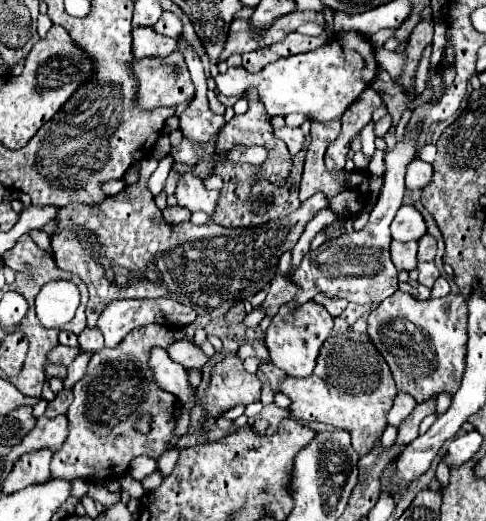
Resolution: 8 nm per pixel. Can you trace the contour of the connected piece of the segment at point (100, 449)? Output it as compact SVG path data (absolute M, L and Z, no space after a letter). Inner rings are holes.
M148 324L132 330L118 348L104 348L90 358L86 376L72 388L74 400L68 406L68 438L62 448L52 456L50 476L62 480L104 480L120 478L128 472L130 462L140 456L160 458L166 452L166 442L174 432L174 400L176 396L156 386L148 370L148 356L154 346L168 348L174 342L172 330L160 324ZM152 412L152 432L140 434L132 424L144 414Z

